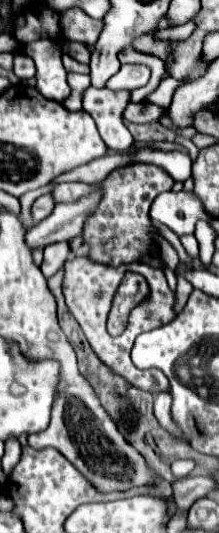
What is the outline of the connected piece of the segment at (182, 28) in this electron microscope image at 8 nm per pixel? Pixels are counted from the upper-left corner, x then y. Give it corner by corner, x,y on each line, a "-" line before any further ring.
192,21
184,25
180,25
174,28
168,28
165,30
160,30
156,32
155,36
157,39
174,39
174,40
184,40
187,39
195,30
196,26

